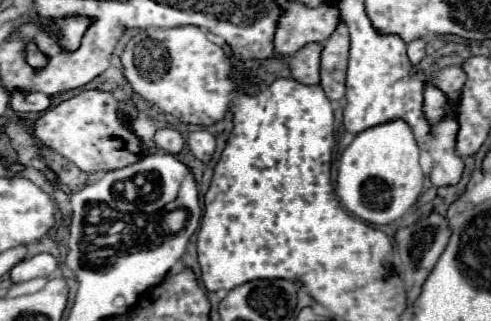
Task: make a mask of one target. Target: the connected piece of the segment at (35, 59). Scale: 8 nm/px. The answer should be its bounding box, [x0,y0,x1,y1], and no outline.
[27,43,47,69]

